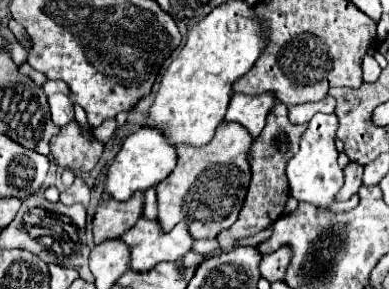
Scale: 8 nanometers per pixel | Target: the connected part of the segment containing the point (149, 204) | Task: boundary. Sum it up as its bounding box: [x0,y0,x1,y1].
[143,191,157,219]

